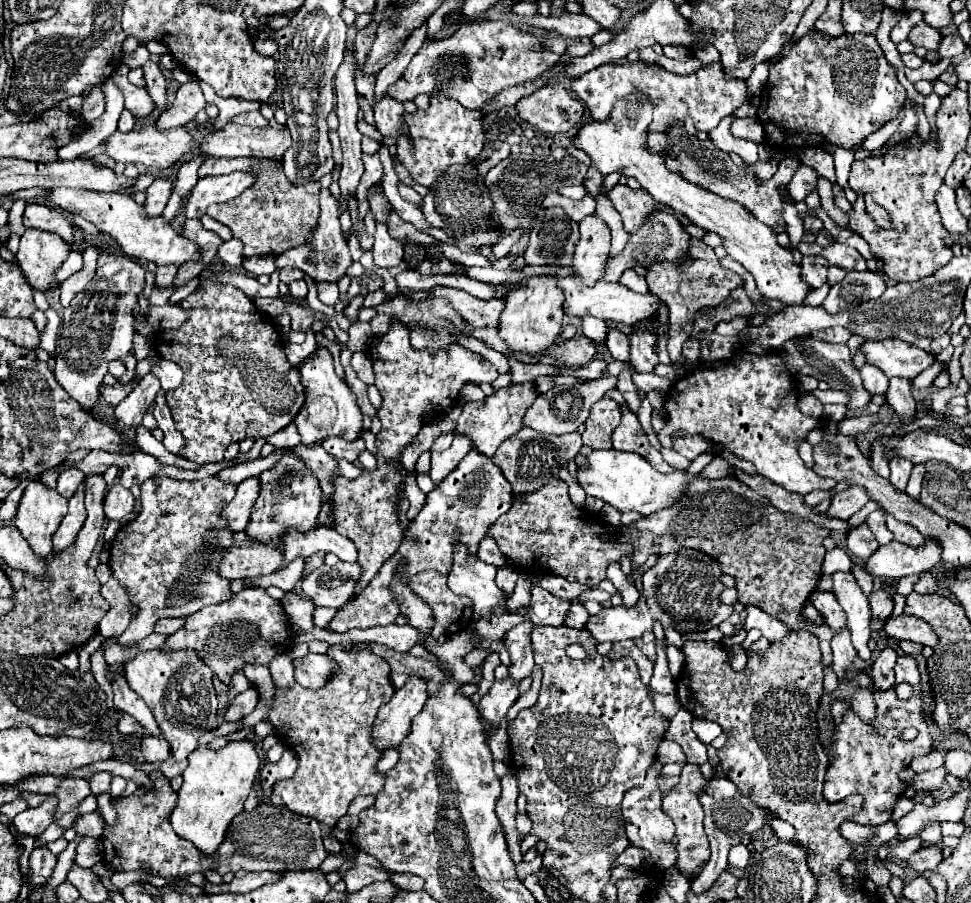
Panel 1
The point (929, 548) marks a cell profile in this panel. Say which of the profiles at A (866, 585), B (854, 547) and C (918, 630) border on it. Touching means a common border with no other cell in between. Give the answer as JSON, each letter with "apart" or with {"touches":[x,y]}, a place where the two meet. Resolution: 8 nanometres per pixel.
{"A":{"touches":[864,570]},"B":{"touches":[869,555]},"C":"apart"}

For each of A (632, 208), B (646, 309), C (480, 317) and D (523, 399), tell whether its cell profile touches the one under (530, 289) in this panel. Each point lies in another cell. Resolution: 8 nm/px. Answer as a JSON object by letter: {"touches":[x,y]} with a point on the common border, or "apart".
{"A":"apart","B":{"touches":[563,294]},"C":{"touches":[501,313]},"D":"apart"}

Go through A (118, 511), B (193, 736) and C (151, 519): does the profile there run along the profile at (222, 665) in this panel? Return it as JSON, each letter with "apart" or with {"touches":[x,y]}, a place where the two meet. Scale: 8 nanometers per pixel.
{"A":"apart","B":{"touches":[196,651]},"C":{"touches":[210,605]}}

